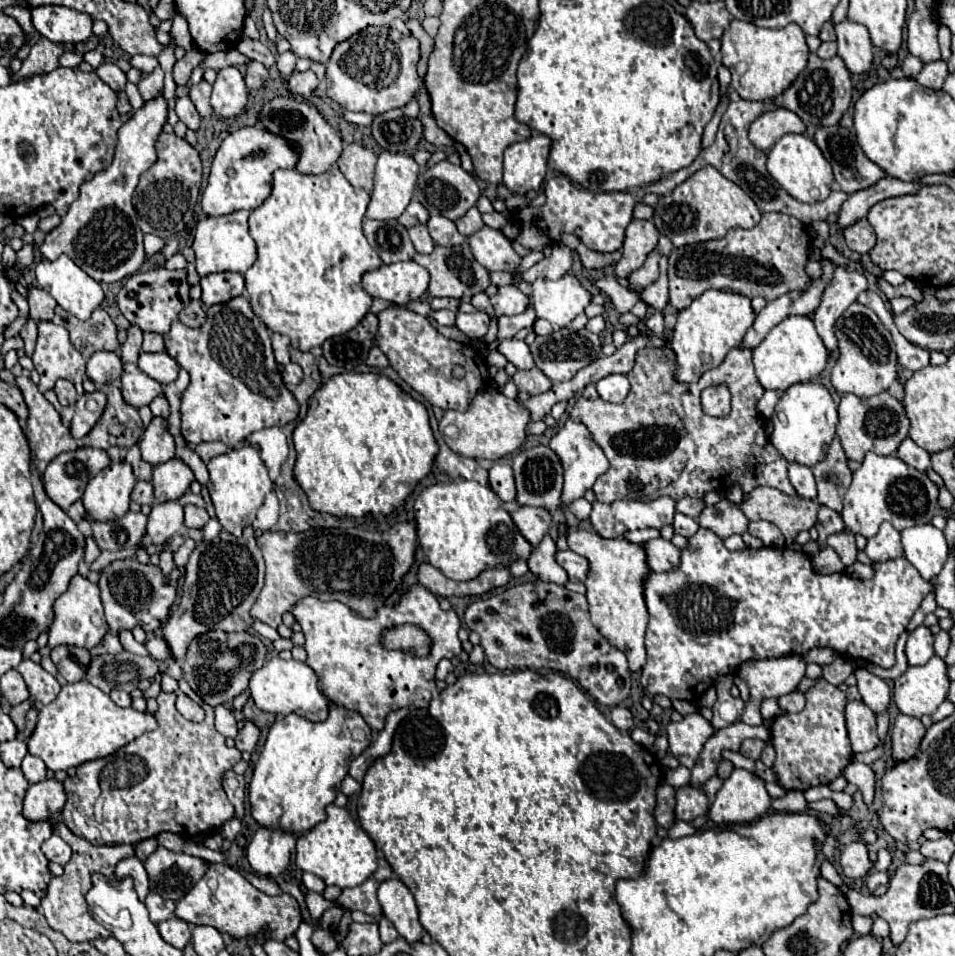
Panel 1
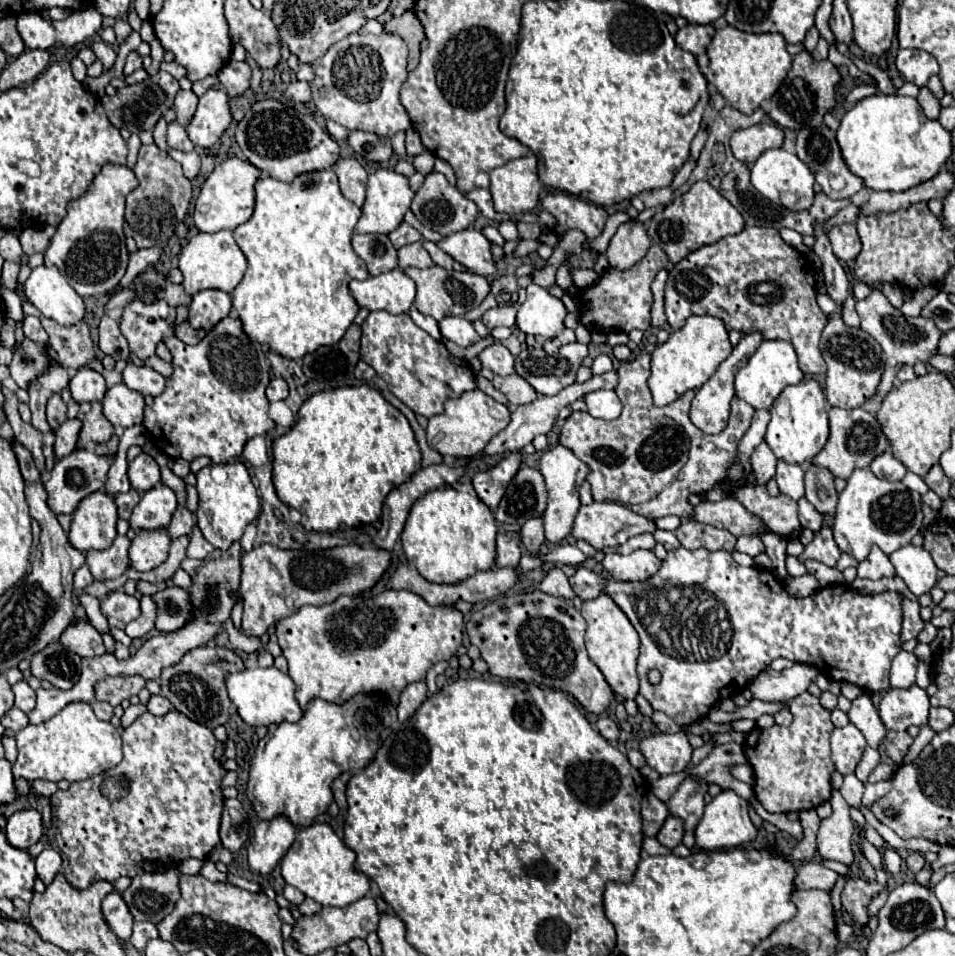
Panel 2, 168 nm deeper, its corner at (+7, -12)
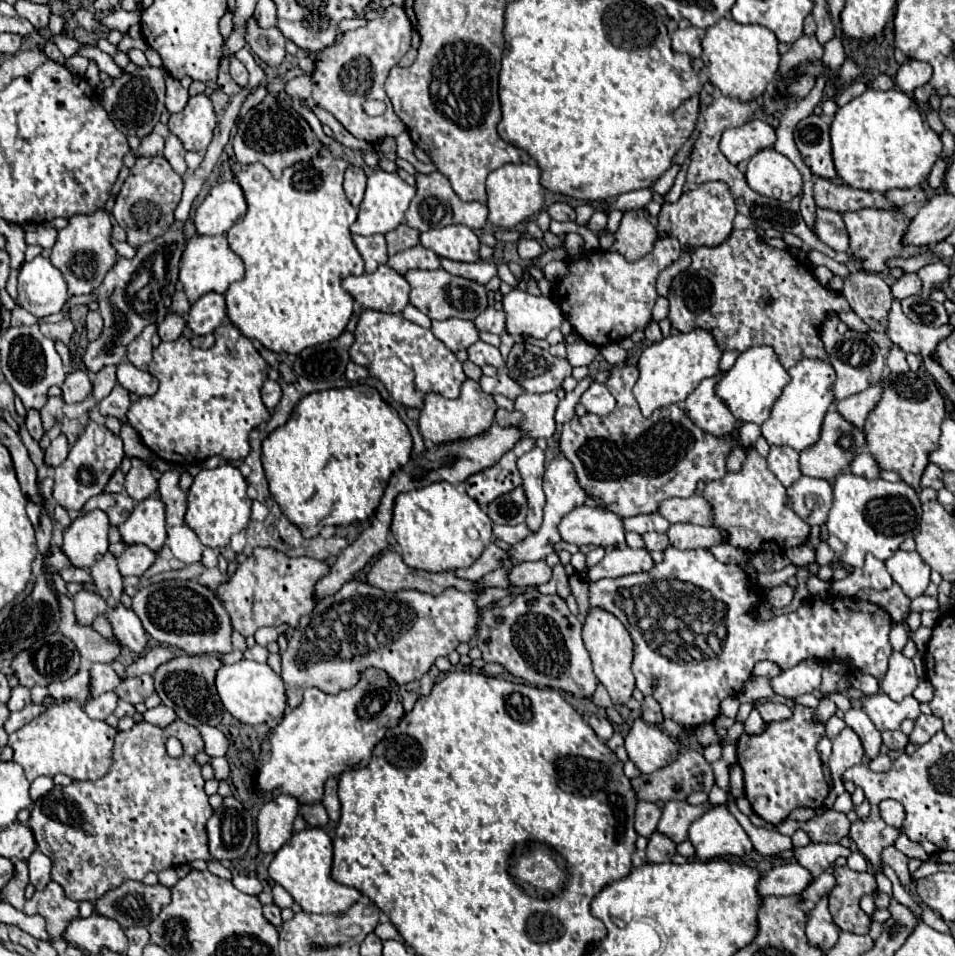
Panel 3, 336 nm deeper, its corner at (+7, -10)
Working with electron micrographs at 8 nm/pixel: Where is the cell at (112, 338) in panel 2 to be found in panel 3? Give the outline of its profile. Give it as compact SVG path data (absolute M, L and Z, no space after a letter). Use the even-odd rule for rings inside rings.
M89 312L87 318L85 318L85 334L87 334L89 342L95 340L95 338L101 334L101 330L103 330L103 320L101 320L101 316L99 316L97 312Z

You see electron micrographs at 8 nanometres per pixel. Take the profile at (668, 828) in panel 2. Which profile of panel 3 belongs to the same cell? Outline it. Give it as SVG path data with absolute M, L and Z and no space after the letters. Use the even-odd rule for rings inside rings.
M659 832L651 834L649 844L645 848L645 862L669 862L673 854L675 854L675 844L667 836Z

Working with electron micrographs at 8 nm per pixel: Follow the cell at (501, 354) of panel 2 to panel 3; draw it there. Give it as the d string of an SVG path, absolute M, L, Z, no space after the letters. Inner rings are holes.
M477 340L475 344L471 344L467 348L467 354L469 354L469 360L475 362L477 366L487 366L487 364L497 366L497 368L503 368L505 366L505 360L499 354L499 350L495 346L491 346L491 344L481 342L481 340Z

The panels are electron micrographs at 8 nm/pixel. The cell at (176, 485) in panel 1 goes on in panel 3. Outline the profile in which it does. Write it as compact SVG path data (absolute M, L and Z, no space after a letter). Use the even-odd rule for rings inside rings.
M149 496L139 502L133 514L119 526L121 542L143 544L153 552L159 552L165 544L165 504L159 496Z

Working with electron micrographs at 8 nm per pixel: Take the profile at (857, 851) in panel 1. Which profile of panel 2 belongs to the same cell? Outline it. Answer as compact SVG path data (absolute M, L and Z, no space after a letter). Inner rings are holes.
M805 862L797 868L797 878L795 878L795 888L797 890L811 890L819 888L829 892L835 882L839 880L839 874L835 870L823 868L819 862Z

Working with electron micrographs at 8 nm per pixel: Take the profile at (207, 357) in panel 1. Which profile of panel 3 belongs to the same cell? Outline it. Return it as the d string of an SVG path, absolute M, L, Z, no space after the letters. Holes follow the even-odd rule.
M235 326L215 328L215 346L201 350L191 346L185 336L179 336L173 342L161 342L153 350L153 360L147 368L159 380L159 388L153 396L141 398L131 404L127 412L127 424L141 436L143 444L161 460L167 460L175 466L201 464L209 456L223 456L223 460L243 460L249 454L249 432L265 424L271 414L261 402L261 386L267 380L267 362L253 348L251 340L245 338Z

